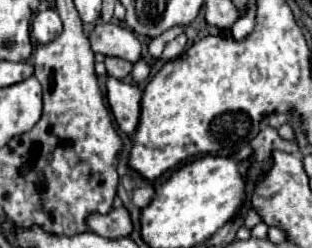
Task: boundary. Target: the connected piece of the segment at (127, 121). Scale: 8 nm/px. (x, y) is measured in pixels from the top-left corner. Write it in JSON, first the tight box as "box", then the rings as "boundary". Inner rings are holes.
{"box":[108,77,142,135],"boundary":[[[108,77],[108,103],[110,103],[110,109],[116,117],[118,127],[128,135],[134,135],[136,129],[138,129],[140,111],[142,111],[140,101],[142,101],[140,87],[122,83],[120,79],[114,79],[114,77]]]}

